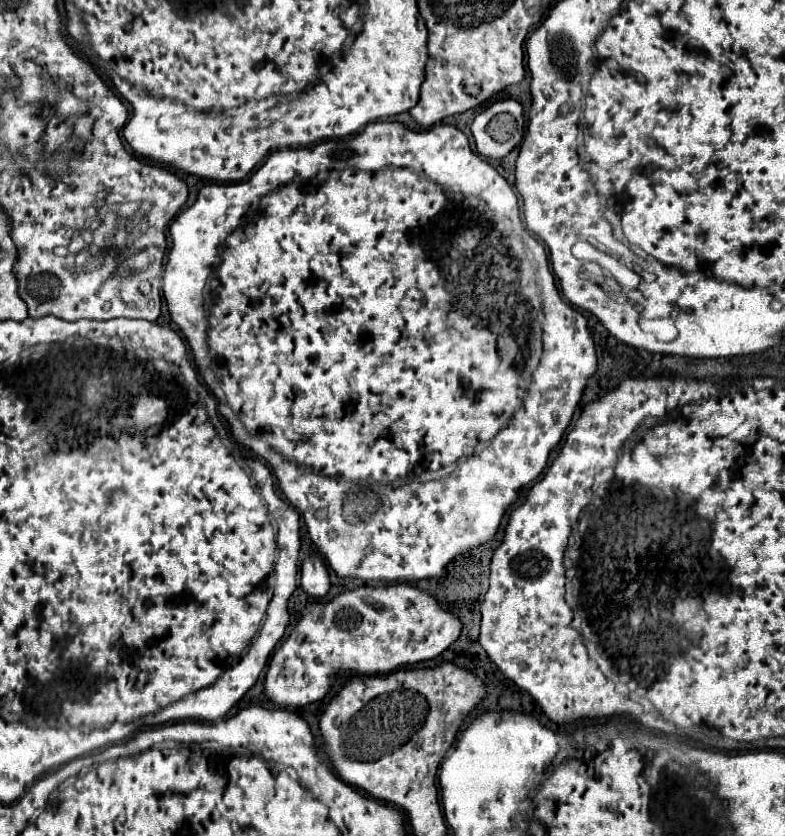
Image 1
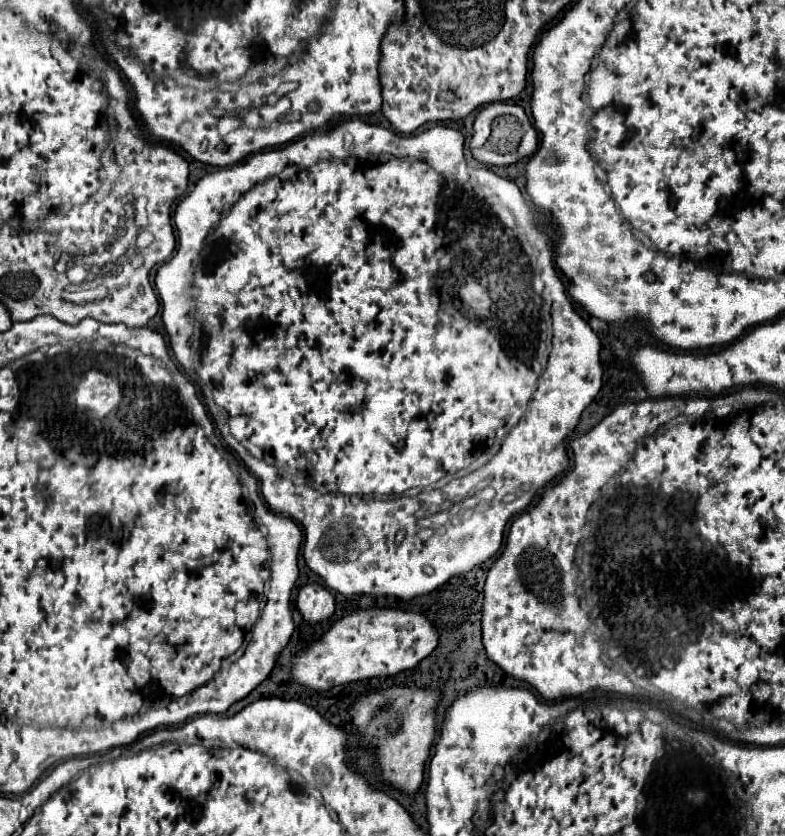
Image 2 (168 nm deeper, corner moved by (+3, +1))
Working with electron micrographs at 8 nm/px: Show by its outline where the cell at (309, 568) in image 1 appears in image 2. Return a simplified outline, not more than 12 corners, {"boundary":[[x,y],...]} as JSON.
{"boundary":[[320,584],[298,592],[298,610],[310,626],[336,610],[334,596]]}

